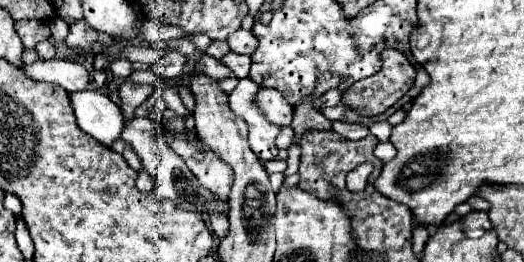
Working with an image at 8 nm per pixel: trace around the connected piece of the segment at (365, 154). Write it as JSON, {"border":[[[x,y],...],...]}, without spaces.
{"border":[[[309,131],[305,135],[301,135],[297,139],[299,147],[301,147],[301,165],[299,165],[299,185],[301,189],[313,193],[319,199],[331,199],[337,201],[341,205],[347,205],[349,201],[353,201],[353,193],[349,195],[349,191],[345,189],[345,175],[349,171],[353,171],[357,165],[371,161],[375,165],[375,171],[371,175],[371,183],[379,177],[383,161],[377,159],[373,155],[375,145],[379,143],[379,139],[375,135],[367,135],[365,139],[359,141],[345,141],[343,137],[339,137],[333,131]]]}

